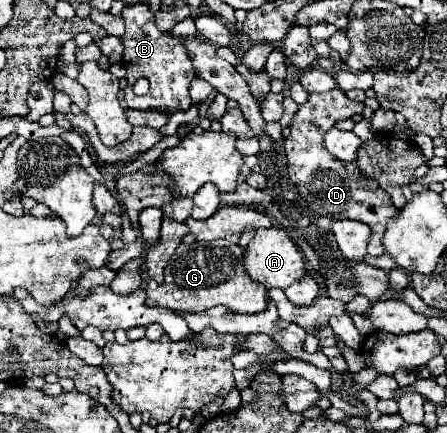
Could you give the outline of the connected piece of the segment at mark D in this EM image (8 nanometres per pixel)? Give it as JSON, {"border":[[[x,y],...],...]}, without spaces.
{"border":[[[340,89],[328,93],[312,93],[304,105],[300,105],[298,113],[290,123],[290,135],[284,139],[288,177],[292,185],[298,189],[302,199],[318,213],[330,219],[354,219],[362,221],[372,229],[372,237],[368,243],[368,253],[378,257],[384,253],[382,237],[386,231],[388,219],[392,219],[398,209],[392,205],[392,199],[386,191],[382,191],[372,179],[362,179],[356,173],[354,163],[344,163],[334,159],[324,149],[326,131],[338,121],[348,119],[356,113],[362,113],[364,103],[352,101]]]}

